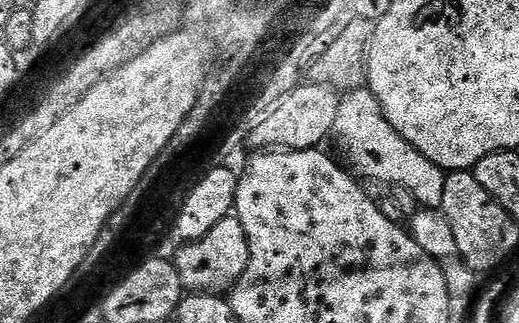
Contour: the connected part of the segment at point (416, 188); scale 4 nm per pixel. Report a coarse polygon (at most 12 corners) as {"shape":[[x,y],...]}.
{"shape":[[368,87],[332,135],[363,175],[440,209],[445,169],[423,158]]}

